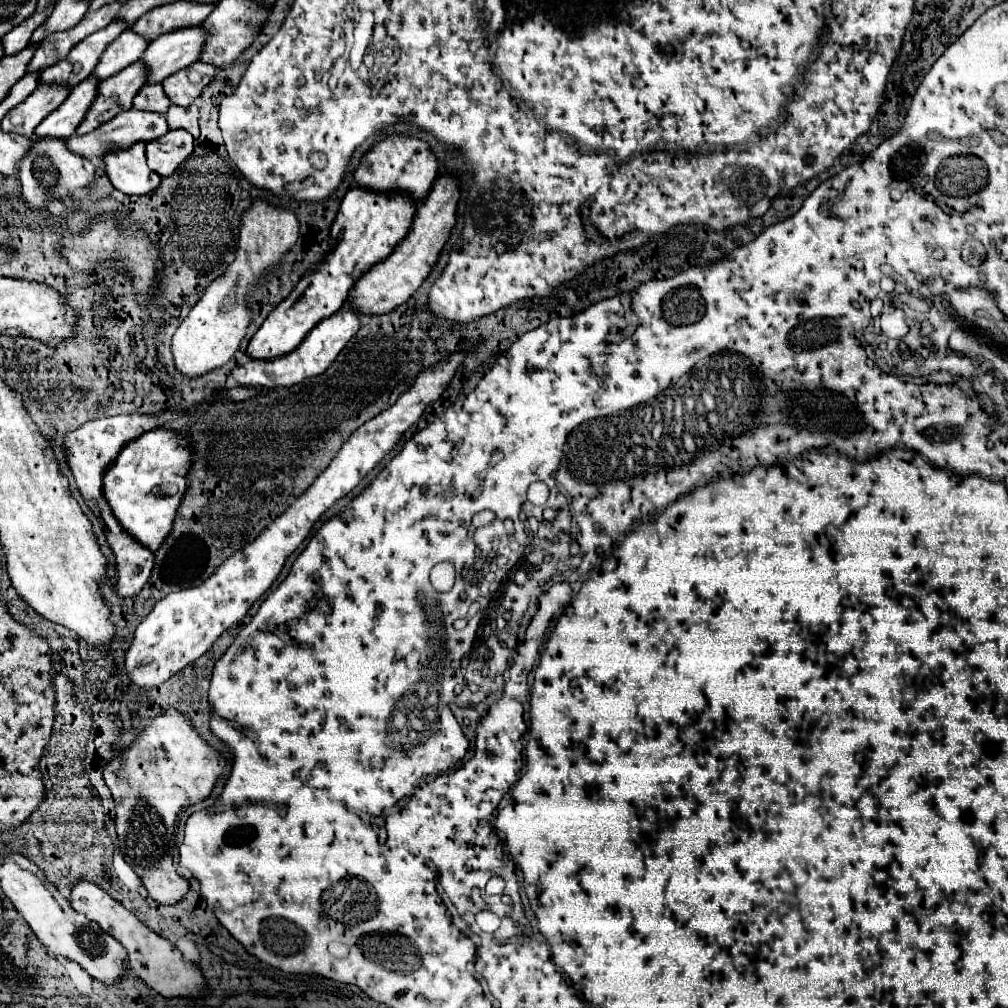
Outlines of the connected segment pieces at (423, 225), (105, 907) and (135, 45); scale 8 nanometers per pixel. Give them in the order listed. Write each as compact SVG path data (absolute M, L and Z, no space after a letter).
M440 176L434 182L432 190L428 192L428 196L422 200L422 204L416 210L408 236L394 248L394 252L386 260L378 262L368 272L364 272L364 276L360 276L360 280L352 288L350 302L352 302L352 306L356 306L358 312L386 314L386 312L394 310L396 306L404 304L416 292L416 288L422 284L422 280L430 274L432 266L438 260L442 246L446 244L446 240L450 236L450 230L456 222L458 198L460 198L458 182L452 176Z
M76 880L70 886L70 904L76 912L84 914L88 920L94 920L104 932L114 936L126 948L128 964L134 970L134 974L142 978L158 994L172 998L172 996L200 996L206 992L206 984L200 968L194 962L186 962L182 952L170 940L158 936L148 926L144 926L130 910L126 910L100 886L86 880Z
M124 30L112 44L108 44L92 76L96 76L98 80L104 80L104 78L110 78L112 74L118 74L120 70L136 62L146 50L146 46L148 46L148 40L134 34L132 30Z

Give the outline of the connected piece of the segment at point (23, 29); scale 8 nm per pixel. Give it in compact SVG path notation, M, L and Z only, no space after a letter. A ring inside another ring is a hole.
M48 8L44 12L34 12L28 20L24 20L24 24L20 24L12 32L8 32L8 36L4 36L4 40L2 40L4 54L12 56L12 54L18 54L20 50L24 50L30 42L32 32L50 16L50 12L52 12L52 8Z

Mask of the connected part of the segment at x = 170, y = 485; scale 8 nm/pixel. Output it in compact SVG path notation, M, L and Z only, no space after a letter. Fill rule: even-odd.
M172 430L146 432L124 444L102 478L104 498L122 530L152 552L156 552L168 536L186 490L186 472L190 466L188 442L188 436Z

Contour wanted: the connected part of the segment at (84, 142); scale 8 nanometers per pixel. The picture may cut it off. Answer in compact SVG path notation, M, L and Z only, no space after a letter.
M126 110L120 112L116 118L112 118L110 122L102 124L100 128L96 128L94 132L86 134L86 136L70 136L66 140L66 148L78 156L84 156L86 160L92 158L104 158L106 154L114 152L114 150L128 150L132 144L136 142L148 142L148 140L156 140L160 136L164 136L164 132L168 132L168 124L166 118L162 114L154 114L154 112L142 112L142 110Z

